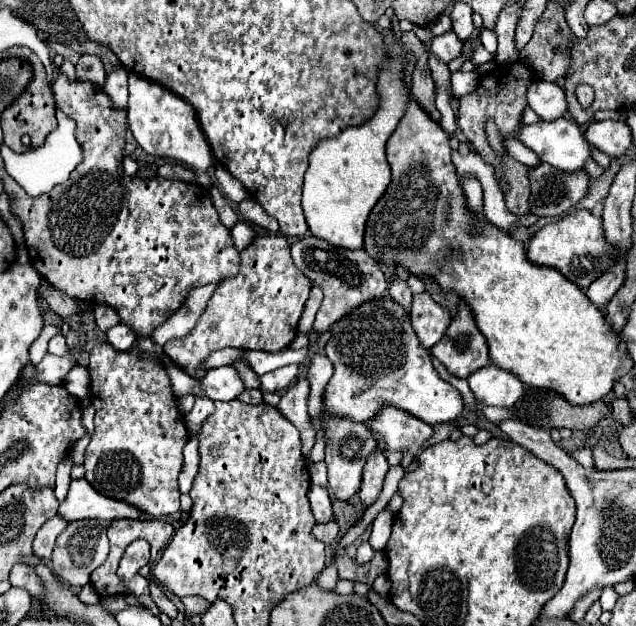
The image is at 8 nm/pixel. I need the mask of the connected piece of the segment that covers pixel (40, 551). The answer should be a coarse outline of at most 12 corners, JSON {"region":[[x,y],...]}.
{"region":[[61,517],[45,521],[32,548],[40,559],[49,559],[57,535],[65,529]]}

